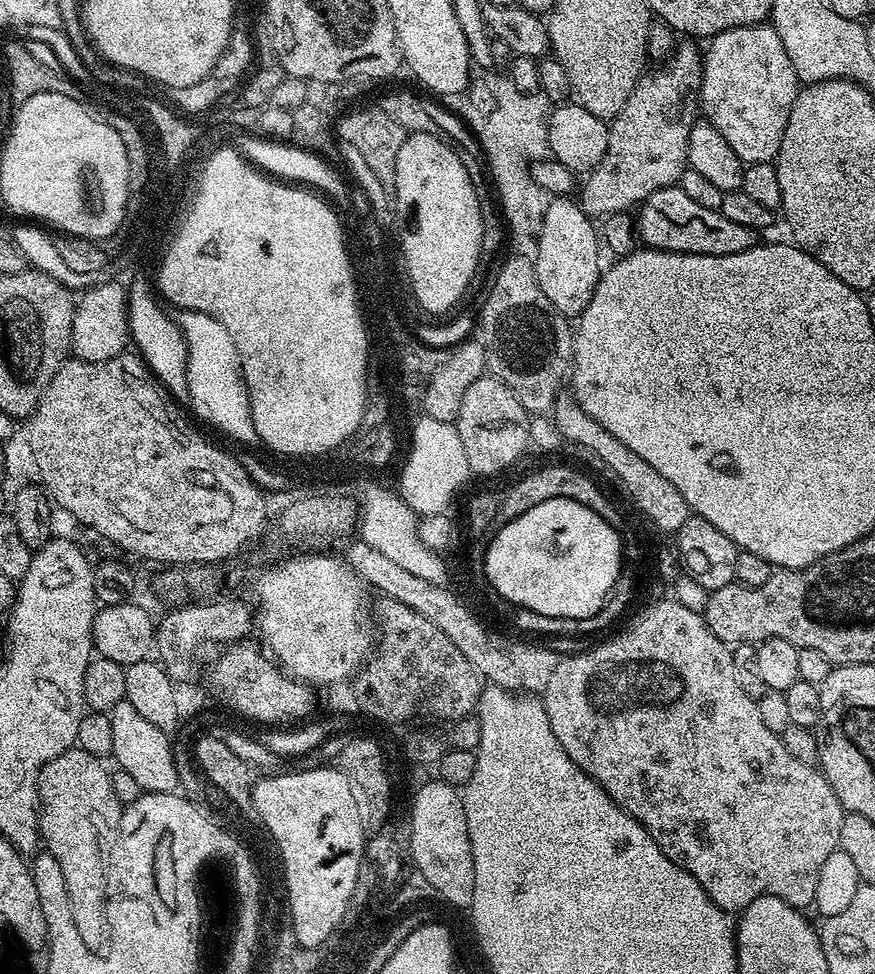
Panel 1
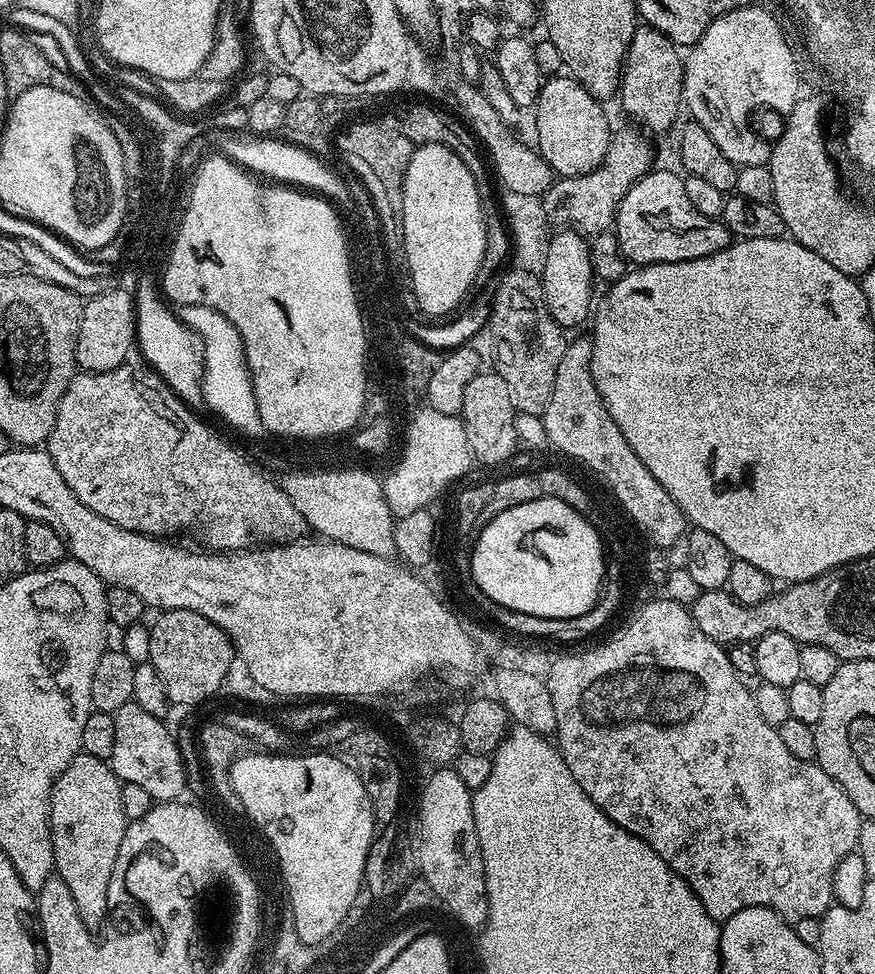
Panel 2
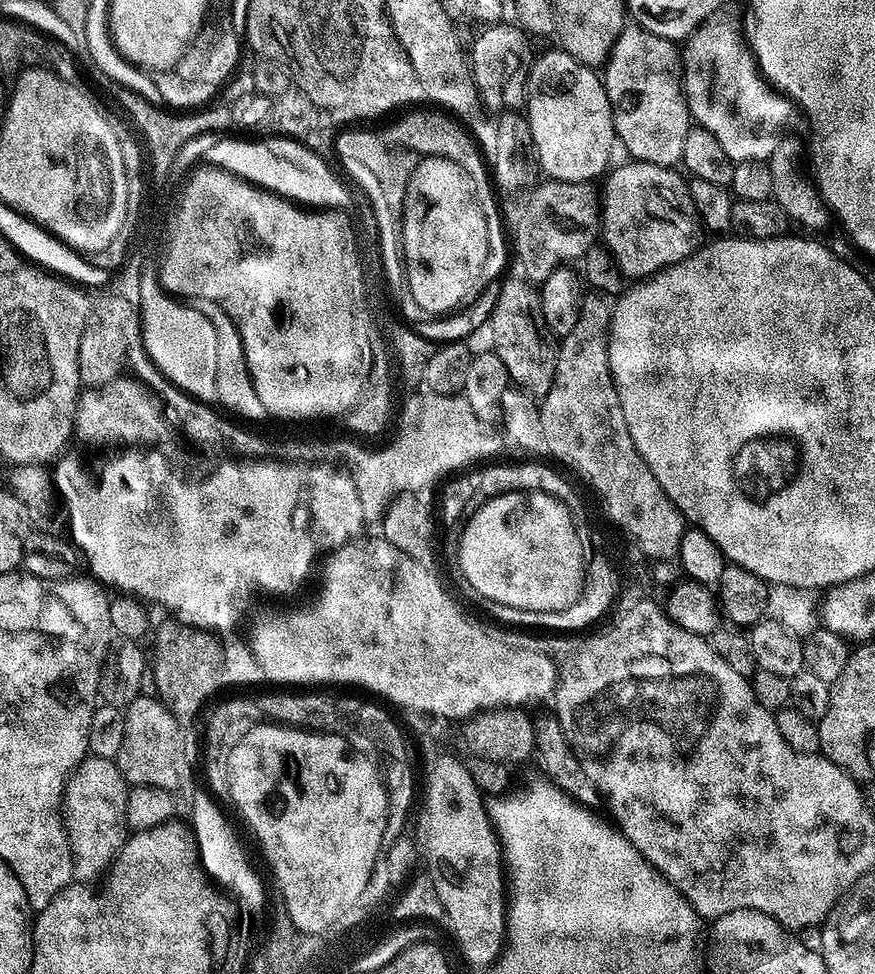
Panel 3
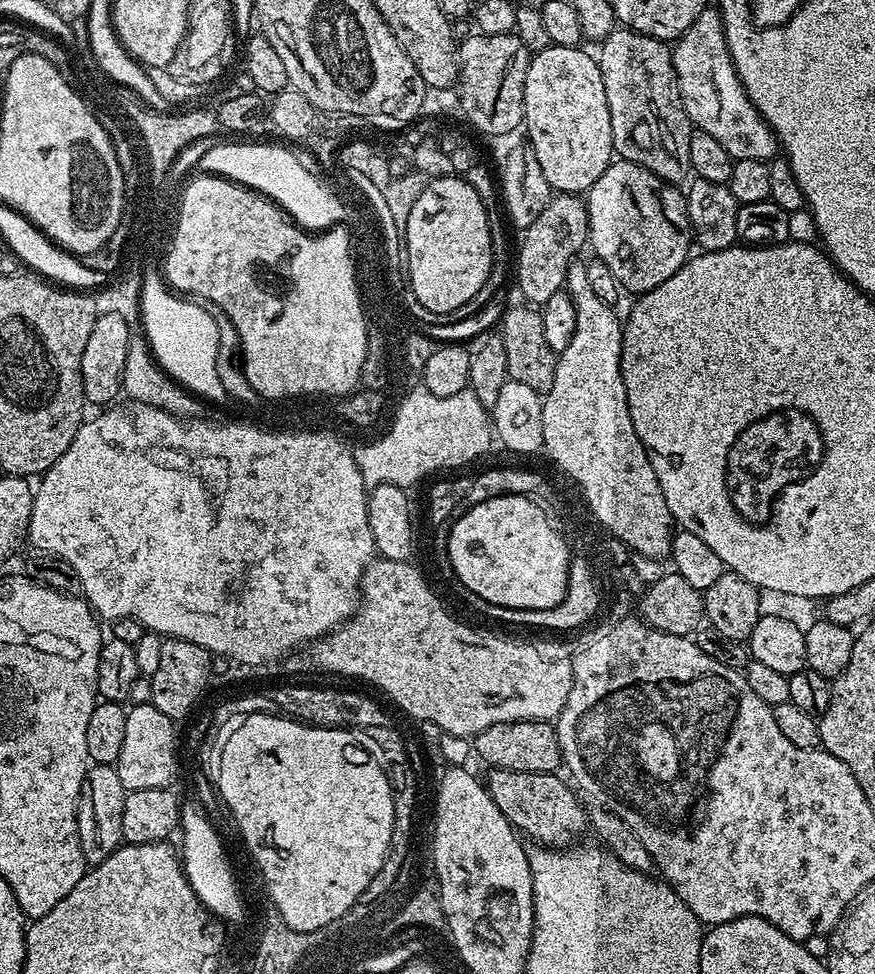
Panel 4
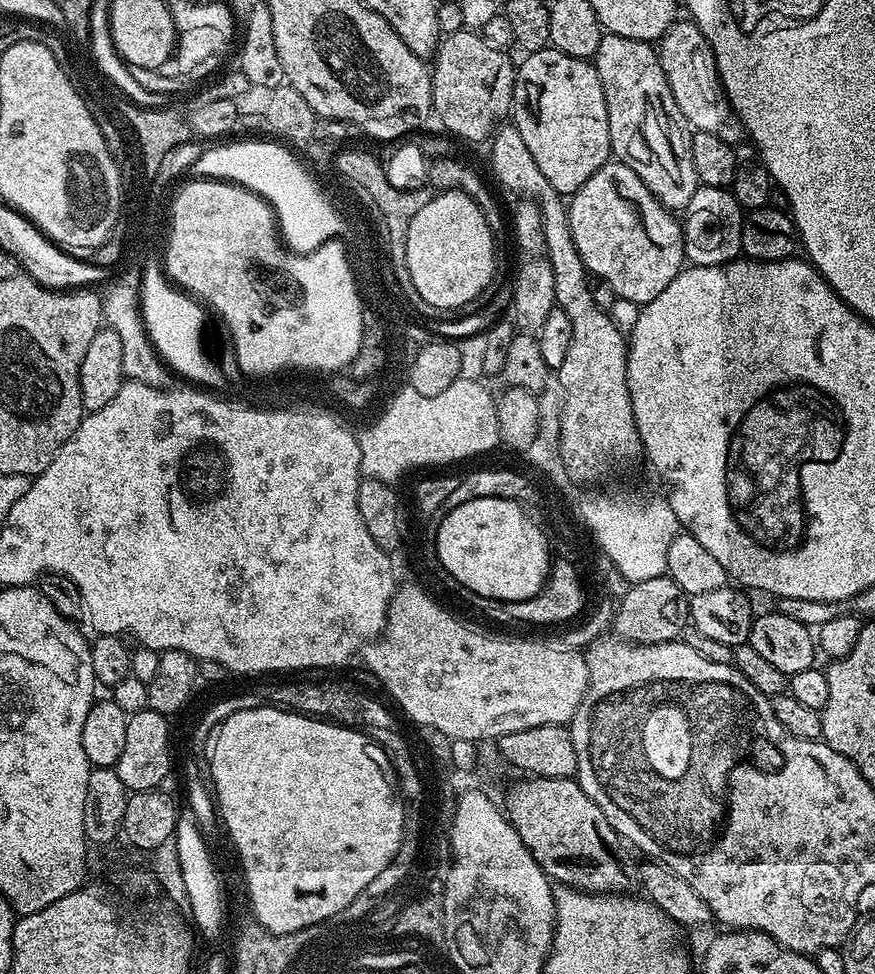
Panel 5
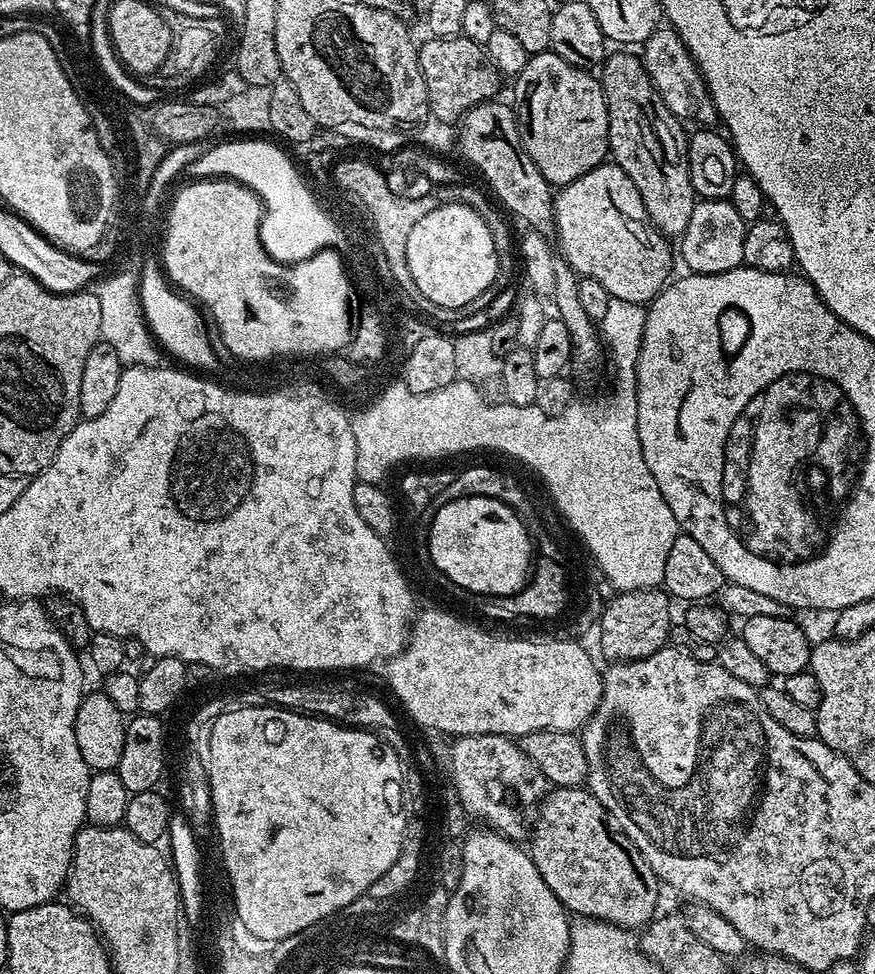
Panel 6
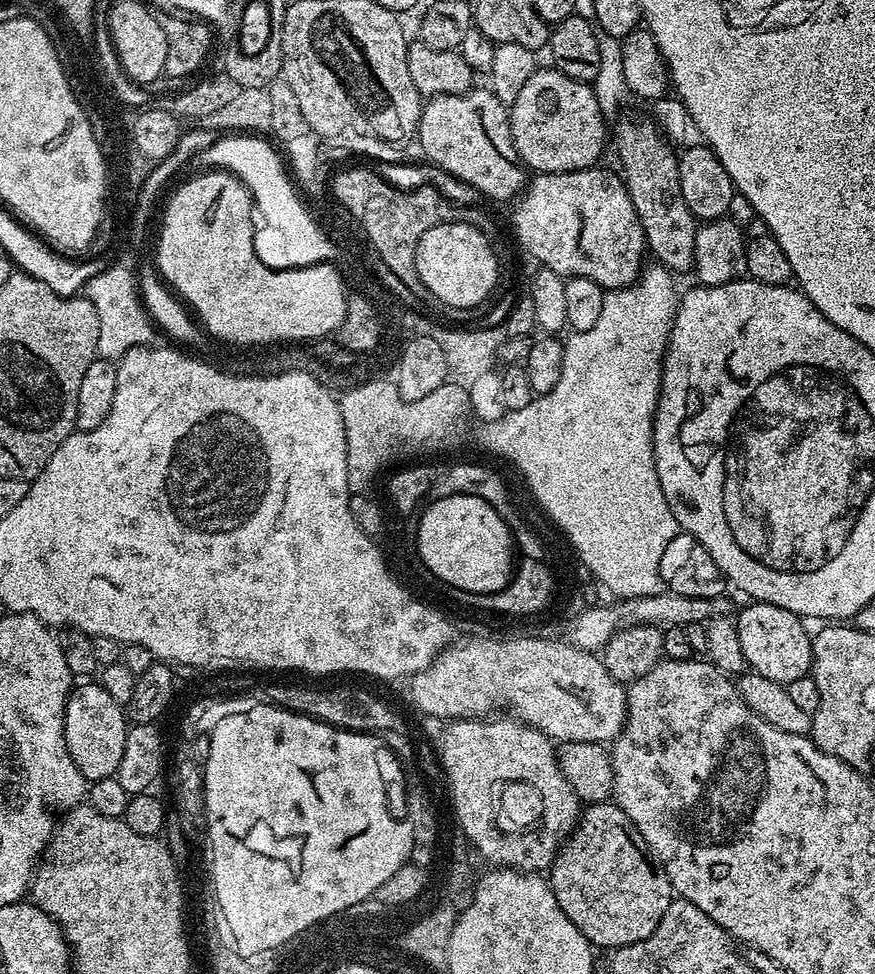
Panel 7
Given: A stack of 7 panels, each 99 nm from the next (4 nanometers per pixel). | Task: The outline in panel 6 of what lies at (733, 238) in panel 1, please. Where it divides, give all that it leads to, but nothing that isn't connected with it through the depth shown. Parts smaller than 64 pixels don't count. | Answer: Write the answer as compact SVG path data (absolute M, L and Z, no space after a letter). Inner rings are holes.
M605 162L599 164L594 170L590 170L586 174L582 174L582 178L578 178L574 182L563 185L555 193L554 203L556 205L556 235L555 239L560 240L559 255L565 262L573 268L577 276L586 278L594 278L598 282L602 282L602 286L606 286L606 290L611 294L613 300L621 300L622 302L634 302L635 304L643 304L645 306L652 303L652 299L661 292L664 285L669 283L672 272L672 256L674 260L674 248L670 245L669 237L664 236L652 225L652 221L648 219L648 211L642 202L642 194L638 194L638 186L634 186L634 182L630 182L628 175L616 165L615 162Z

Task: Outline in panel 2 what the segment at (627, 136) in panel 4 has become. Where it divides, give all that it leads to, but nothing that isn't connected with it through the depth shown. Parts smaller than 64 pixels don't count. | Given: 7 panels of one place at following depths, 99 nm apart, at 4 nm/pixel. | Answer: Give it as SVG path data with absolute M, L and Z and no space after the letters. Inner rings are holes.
M639 25L624 60L618 93L621 106L637 120L635 123L641 129L649 133L668 132L672 123L673 128L677 123L676 115L682 112L683 89L684 64L679 47L656 28Z

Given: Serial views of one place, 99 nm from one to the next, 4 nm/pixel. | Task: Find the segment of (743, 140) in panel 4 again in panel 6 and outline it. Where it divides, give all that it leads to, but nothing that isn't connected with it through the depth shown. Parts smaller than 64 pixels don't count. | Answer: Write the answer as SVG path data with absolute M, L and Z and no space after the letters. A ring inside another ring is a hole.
M670 26L657 27L650 38L642 45L642 61L644 68L653 82L662 102L678 118L689 116L692 120L701 120L704 126L711 125L717 119L716 107L712 104L712 95L708 92L708 85L704 82L704 75L700 66L693 58L692 52L684 45L682 38Z

